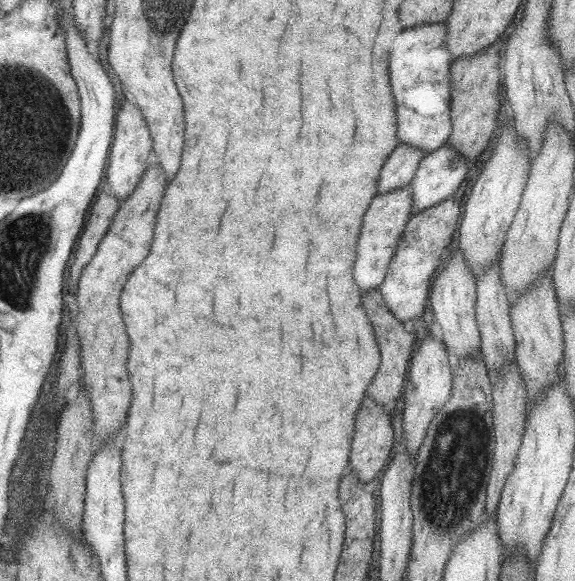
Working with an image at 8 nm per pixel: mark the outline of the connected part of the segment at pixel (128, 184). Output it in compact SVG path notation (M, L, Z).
M124 99L117 116L115 141L106 176L106 186L116 195L116 199L120 203L128 201L132 197L132 193L135 193L136 189L139 188L140 180L143 179L144 173L147 172L154 159L154 144L151 130L148 128L148 122L145 120L140 106Z

